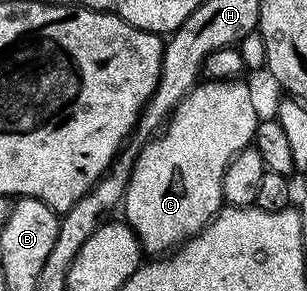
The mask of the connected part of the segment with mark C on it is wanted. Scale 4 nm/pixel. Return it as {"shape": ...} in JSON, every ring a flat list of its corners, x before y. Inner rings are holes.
{"shape":[[240,78,205,79,197,83,173,110,159,135,145,143,149,144,141,150,136,164,131,165,132,173,122,201,122,216,124,212,123,219,132,227,141,249,149,257,156,258,179,248,190,237,200,233,213,220,216,213,225,207,222,178,226,174,228,163,255,141,256,128,261,122,261,117,256,116,252,92,242,81]]}

